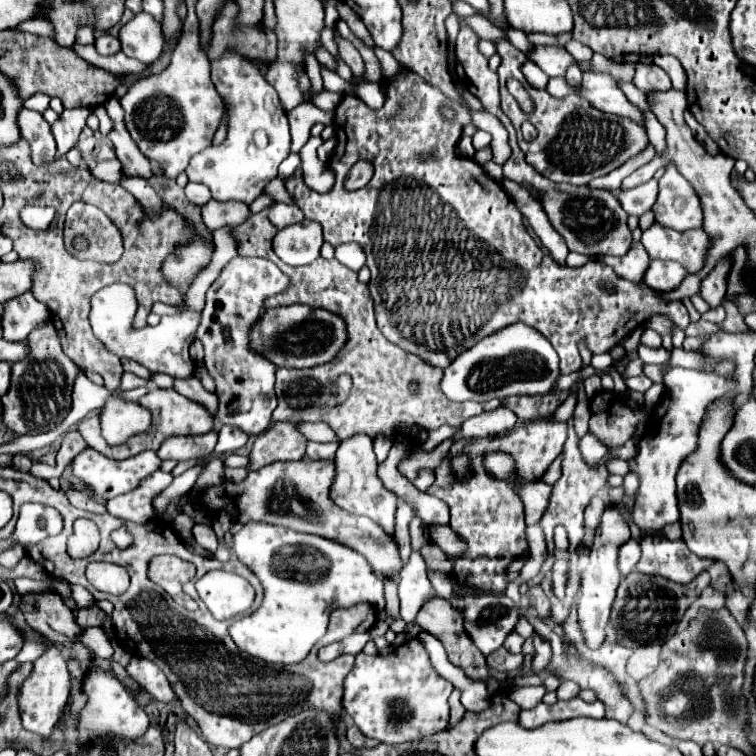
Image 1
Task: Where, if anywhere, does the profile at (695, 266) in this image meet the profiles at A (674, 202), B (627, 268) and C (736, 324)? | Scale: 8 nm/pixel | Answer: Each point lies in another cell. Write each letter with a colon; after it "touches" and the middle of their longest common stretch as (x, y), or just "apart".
A: touches (676, 229)
B: touches (645, 249)
C: apart

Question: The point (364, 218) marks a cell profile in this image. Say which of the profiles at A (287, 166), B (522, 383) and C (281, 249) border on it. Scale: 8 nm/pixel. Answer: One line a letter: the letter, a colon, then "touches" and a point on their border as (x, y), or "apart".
A: touches (291, 175)
B: touches (479, 341)
C: touches (320, 226)

